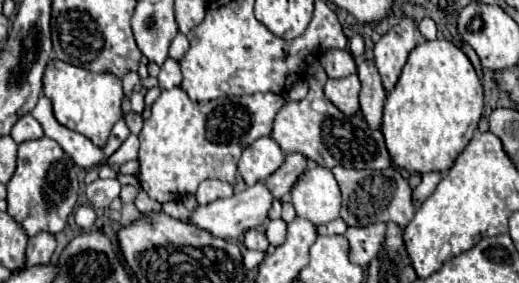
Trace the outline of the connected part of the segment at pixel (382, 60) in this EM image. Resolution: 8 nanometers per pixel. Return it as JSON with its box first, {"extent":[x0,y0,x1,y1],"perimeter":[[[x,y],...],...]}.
{"extent":[374,18,418,92],"perimeter":[[[404,18],[398,26],[390,28],[376,42],[374,60],[380,70],[386,92],[390,92],[396,86],[408,54],[416,46],[416,34],[418,34],[416,22],[412,18]]]}

